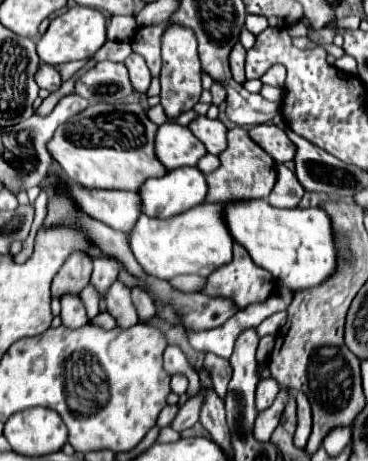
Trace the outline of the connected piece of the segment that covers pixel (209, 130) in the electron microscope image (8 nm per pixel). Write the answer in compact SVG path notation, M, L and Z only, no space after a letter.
M200 116L188 128L204 144L208 154L218 156L220 152L226 150L226 126L220 120L210 120L206 116Z

